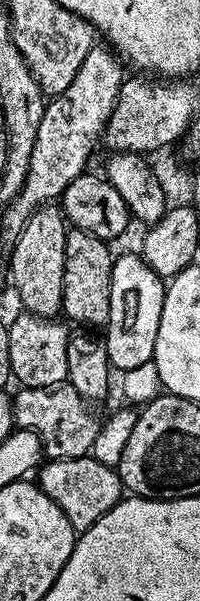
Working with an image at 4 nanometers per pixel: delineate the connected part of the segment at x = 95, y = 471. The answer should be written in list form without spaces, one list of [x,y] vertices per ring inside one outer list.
[[[92,455],[62,461],[46,460],[40,466],[40,473],[39,484],[42,491],[55,499],[55,503],[59,503],[59,511],[67,515],[71,527],[78,534],[87,532],[91,526],[99,523],[99,519],[103,519],[103,515],[111,511],[111,507],[123,500],[123,486],[116,468],[99,463]]]

